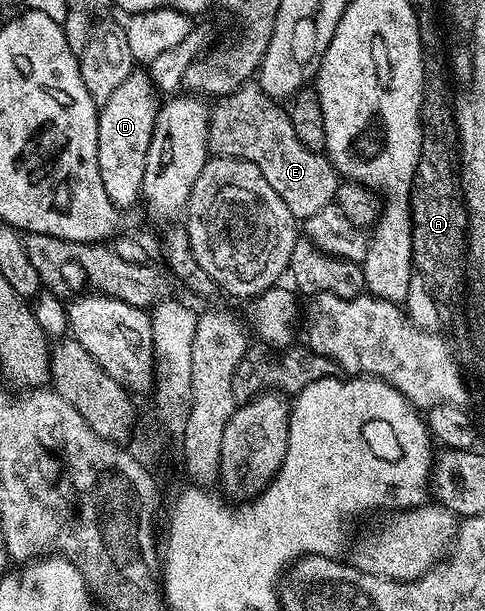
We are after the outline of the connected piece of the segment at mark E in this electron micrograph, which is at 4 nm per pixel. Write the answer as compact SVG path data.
M252 81L228 95L219 96L211 104L208 149L216 157L256 163L266 181L270 181L270 189L282 197L286 209L290 209L297 221L309 219L313 213L318 213L318 209L333 202L342 182L327 154L306 149L294 134L287 110L279 102L269 99Z

